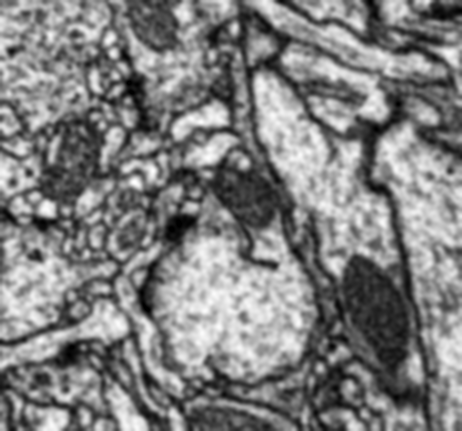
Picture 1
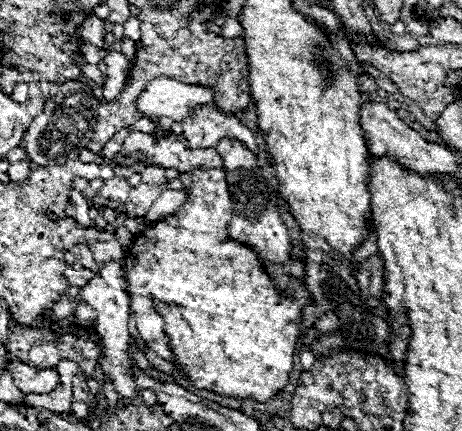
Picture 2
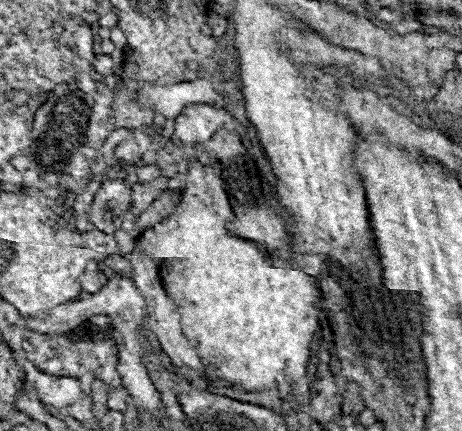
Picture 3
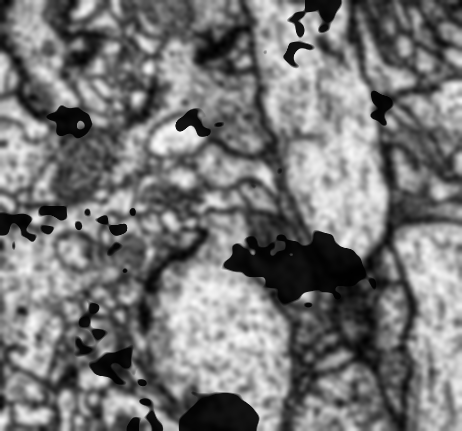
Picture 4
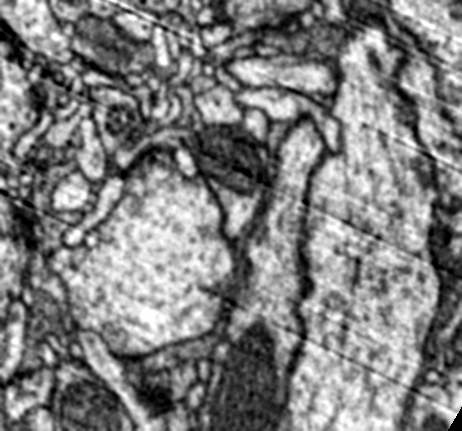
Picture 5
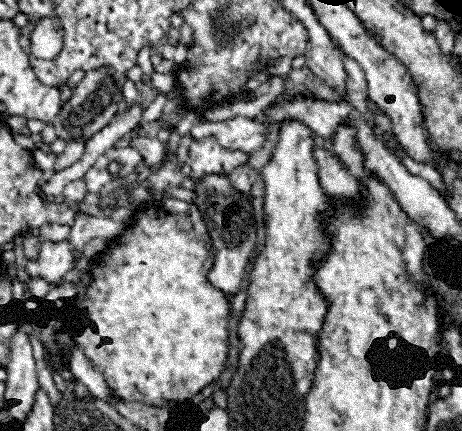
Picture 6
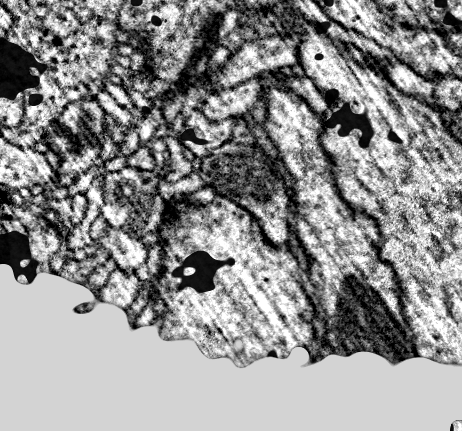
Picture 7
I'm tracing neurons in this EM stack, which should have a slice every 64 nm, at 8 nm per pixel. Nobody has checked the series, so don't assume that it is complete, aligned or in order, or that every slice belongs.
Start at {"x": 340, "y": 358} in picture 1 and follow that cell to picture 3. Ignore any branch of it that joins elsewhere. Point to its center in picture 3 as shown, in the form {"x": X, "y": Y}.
{"x": 344, "y": 347}

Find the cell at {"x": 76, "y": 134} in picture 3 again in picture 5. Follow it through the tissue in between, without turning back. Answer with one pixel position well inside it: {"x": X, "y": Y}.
{"x": 137, "y": 27}

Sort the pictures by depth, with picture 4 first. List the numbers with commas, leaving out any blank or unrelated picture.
4, 2, 3, 1, 6, 7, 5

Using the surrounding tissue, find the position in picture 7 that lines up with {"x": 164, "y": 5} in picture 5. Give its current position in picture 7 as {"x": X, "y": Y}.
{"x": 99, "y": 74}

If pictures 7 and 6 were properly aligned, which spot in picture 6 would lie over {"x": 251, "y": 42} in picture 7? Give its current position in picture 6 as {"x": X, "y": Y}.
{"x": 292, "y": 92}

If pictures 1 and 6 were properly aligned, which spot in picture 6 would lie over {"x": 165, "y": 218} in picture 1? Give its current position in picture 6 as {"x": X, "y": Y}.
{"x": 146, "y": 202}

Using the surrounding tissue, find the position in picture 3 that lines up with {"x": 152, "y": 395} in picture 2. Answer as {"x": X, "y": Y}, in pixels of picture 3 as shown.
{"x": 171, "y": 396}

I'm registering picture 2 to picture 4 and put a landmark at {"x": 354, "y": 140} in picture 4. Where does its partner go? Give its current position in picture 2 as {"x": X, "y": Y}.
{"x": 338, "y": 106}

